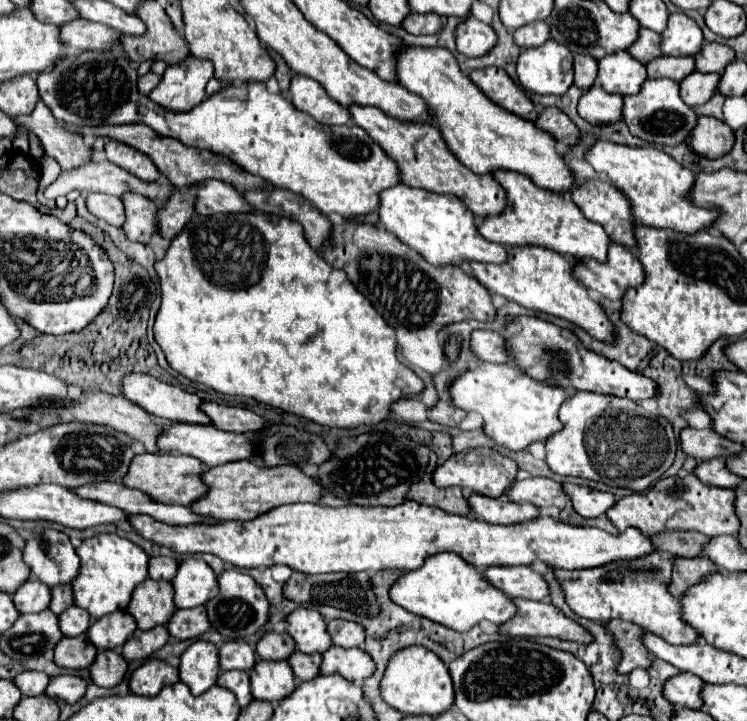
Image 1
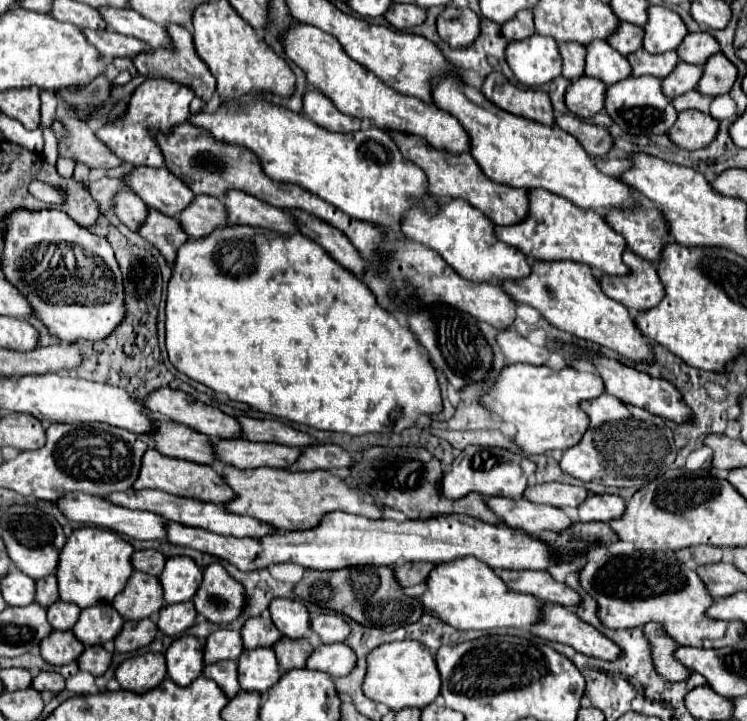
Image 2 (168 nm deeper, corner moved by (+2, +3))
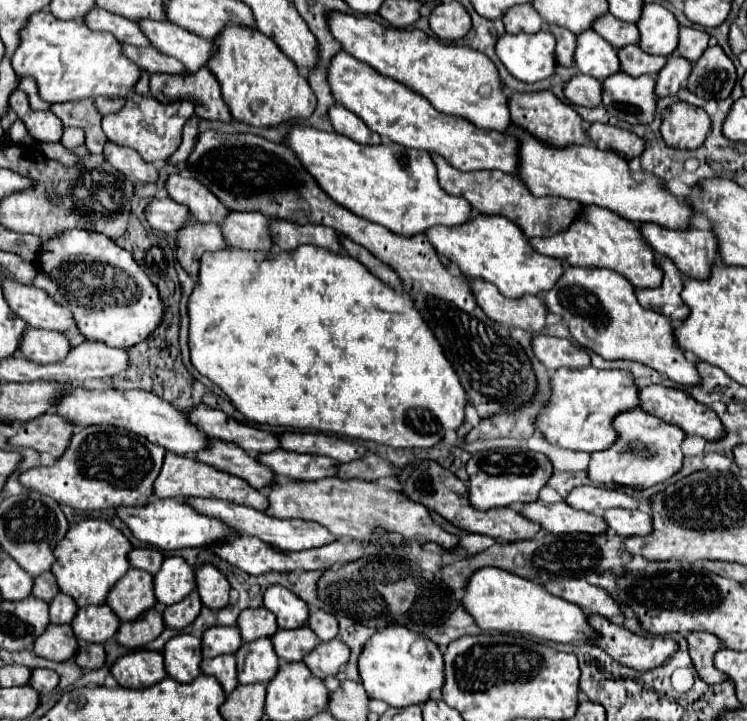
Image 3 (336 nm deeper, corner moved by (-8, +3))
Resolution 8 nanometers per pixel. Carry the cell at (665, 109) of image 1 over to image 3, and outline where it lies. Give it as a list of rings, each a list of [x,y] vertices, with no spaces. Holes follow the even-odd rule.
[[[615,73],[603,81],[603,105],[605,109],[629,125],[649,125],[657,111],[655,77],[641,75],[631,77],[627,73]]]

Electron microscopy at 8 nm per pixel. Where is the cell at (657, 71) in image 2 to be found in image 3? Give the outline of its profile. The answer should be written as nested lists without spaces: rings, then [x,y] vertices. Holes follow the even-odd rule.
[[[627,45],[627,47],[619,49],[619,59],[621,59],[621,71],[627,75],[633,75],[633,77],[639,77],[639,75],[655,77],[667,61],[667,57],[643,53],[643,49],[639,49],[639,45]]]

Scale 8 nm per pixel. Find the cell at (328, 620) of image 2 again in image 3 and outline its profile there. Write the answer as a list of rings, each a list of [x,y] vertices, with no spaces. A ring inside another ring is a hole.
[[[313,611],[309,615],[307,625],[315,631],[315,635],[321,641],[331,641],[331,639],[335,639],[339,635],[339,621],[333,615],[325,613],[325,611]]]

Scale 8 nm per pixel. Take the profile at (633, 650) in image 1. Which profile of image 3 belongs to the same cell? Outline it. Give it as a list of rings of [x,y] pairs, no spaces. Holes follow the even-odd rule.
[[[687,633],[689,655],[697,675],[707,683],[721,683],[727,679],[721,671],[713,667],[713,655],[721,647],[721,641],[711,633]]]

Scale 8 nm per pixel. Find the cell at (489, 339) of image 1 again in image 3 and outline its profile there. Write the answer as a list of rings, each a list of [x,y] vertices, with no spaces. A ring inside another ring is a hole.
[[[533,335],[531,337],[531,347],[535,357],[549,369],[555,371],[559,367],[587,367],[589,355],[583,347],[575,347],[569,339],[557,339],[549,335]]]

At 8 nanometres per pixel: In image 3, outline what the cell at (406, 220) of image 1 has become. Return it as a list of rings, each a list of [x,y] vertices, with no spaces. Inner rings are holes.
[[[477,213],[463,225],[435,225],[425,231],[425,237],[429,237],[437,253],[459,265],[465,277],[481,277],[493,283],[505,297],[517,299],[521,295],[539,295],[541,291],[551,289],[563,273],[563,263],[559,259],[537,253],[523,231],[503,215]]]

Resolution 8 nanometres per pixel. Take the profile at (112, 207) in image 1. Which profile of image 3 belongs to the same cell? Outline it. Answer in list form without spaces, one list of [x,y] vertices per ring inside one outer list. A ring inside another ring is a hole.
[[[153,197],[145,209],[145,219],[153,231],[175,233],[181,225],[189,221],[189,211],[169,197]]]

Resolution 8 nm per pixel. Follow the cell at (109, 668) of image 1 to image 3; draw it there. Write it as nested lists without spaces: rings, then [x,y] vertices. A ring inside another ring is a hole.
[[[81,641],[81,647],[75,655],[75,661],[81,669],[85,671],[93,671],[93,669],[101,669],[105,665],[105,649],[103,645],[83,645]]]

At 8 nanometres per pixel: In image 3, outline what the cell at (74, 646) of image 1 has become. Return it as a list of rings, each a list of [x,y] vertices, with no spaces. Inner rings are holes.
[[[49,625],[35,641],[35,653],[51,661],[69,661],[79,651],[77,637],[71,625]]]

